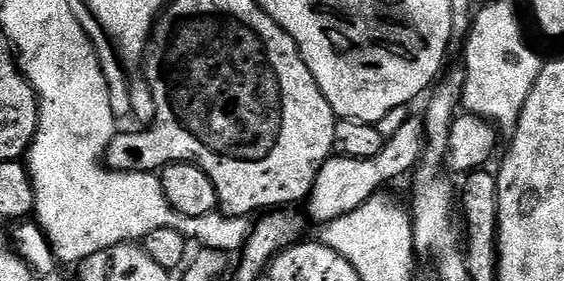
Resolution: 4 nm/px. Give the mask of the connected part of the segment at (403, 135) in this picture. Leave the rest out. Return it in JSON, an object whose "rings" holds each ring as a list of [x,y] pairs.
{"rings":[[[411,116],[404,128],[400,128],[400,132],[396,132],[396,136],[387,141],[380,156],[372,156],[372,160],[356,160],[341,156],[327,158],[316,176],[314,186],[310,189],[308,205],[311,216],[318,224],[335,222],[340,216],[348,216],[348,212],[360,208],[372,195],[379,193],[385,187],[382,186],[385,182],[390,182],[393,178],[402,178],[406,173],[409,175],[421,162],[425,147],[426,127],[423,119]]]}

